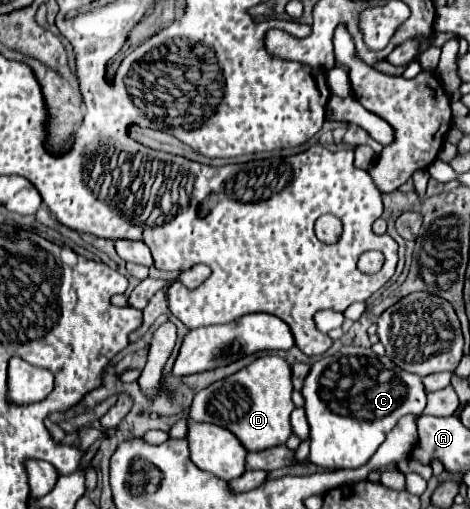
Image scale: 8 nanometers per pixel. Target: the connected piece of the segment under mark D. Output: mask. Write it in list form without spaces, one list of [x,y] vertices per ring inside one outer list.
[[[262,355],[248,367],[236,371],[234,375],[216,381],[202,389],[192,405],[188,417],[202,423],[214,423],[238,437],[246,451],[264,451],[276,445],[284,445],[292,435],[290,413],[292,403],[292,381],[290,365],[278,355]]]

